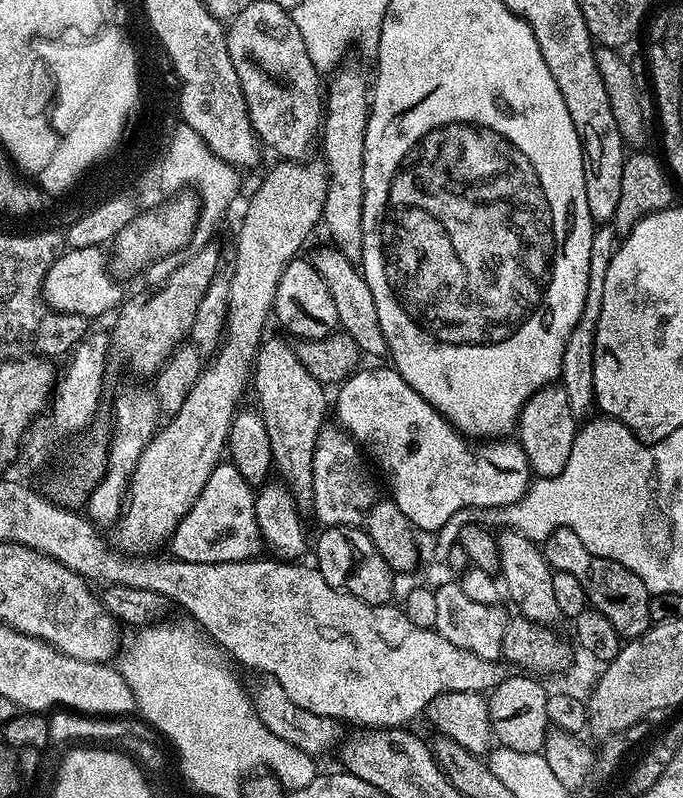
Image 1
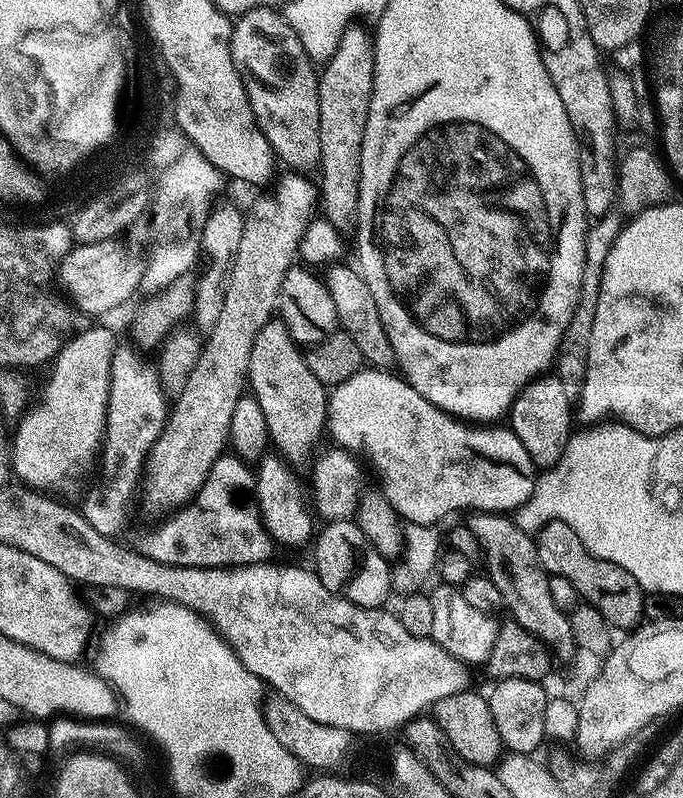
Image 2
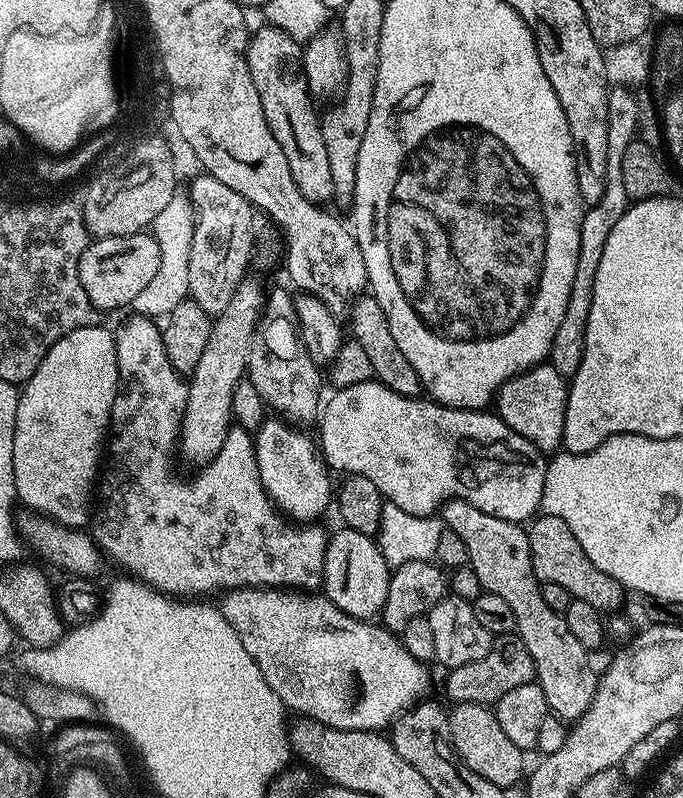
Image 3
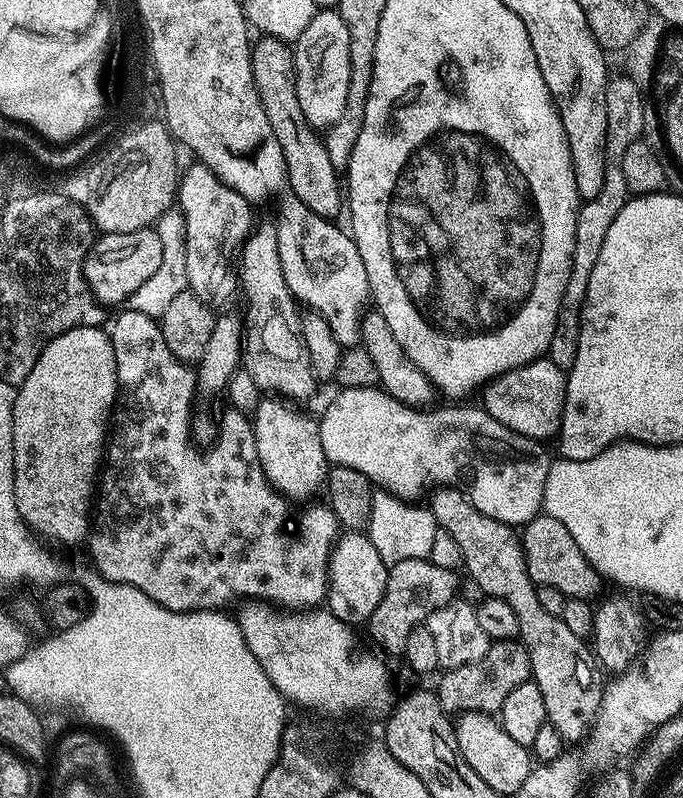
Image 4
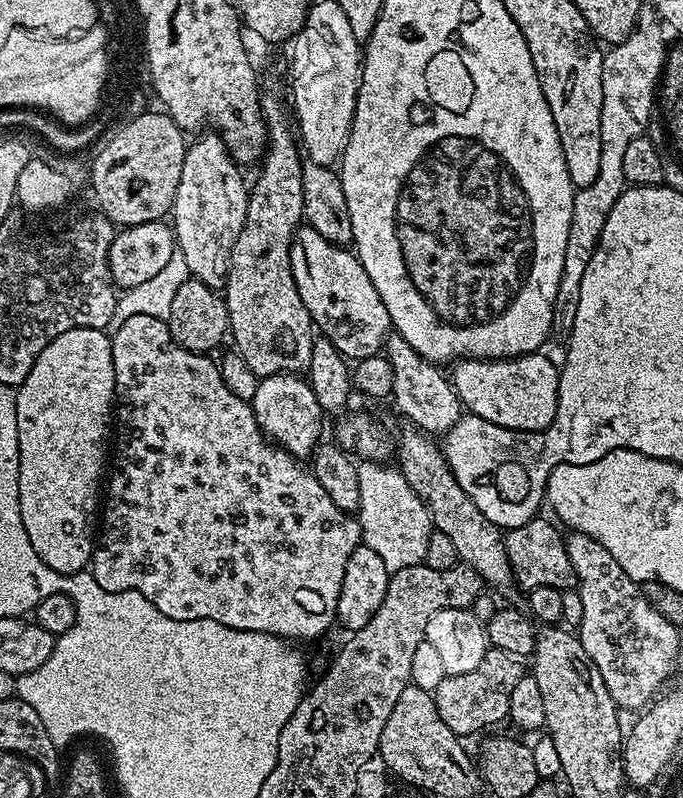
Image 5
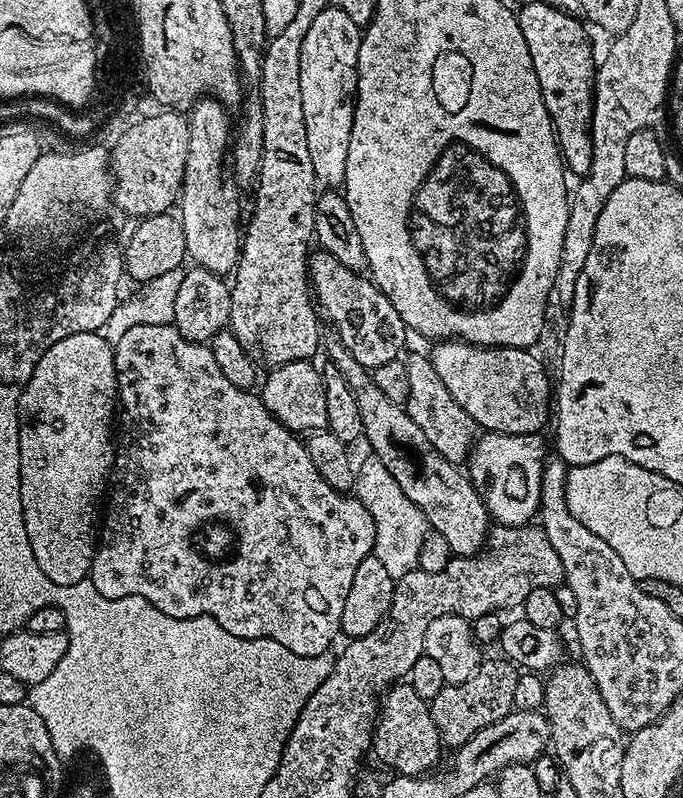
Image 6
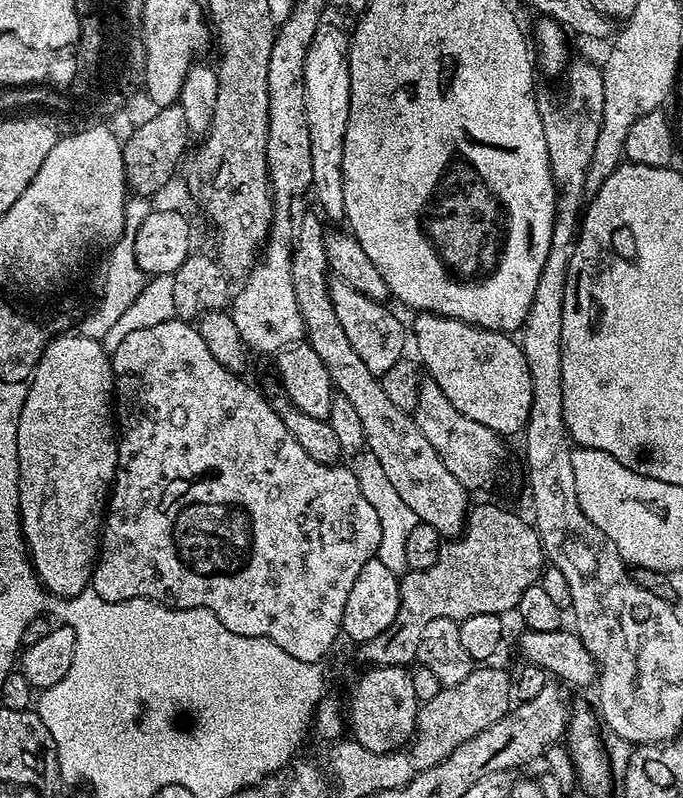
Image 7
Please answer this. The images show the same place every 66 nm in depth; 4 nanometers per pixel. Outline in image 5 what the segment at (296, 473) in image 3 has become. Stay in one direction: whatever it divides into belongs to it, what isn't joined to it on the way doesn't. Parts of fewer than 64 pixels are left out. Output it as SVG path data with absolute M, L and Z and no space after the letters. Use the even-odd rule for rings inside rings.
M279 372L263 377L258 390L254 390L254 398L250 403L261 432L271 443L297 458L311 457L315 453L322 440L320 435L324 432L326 413L318 406L318 398L314 398L312 385L303 375Z

